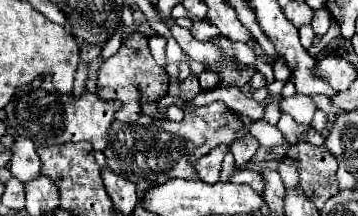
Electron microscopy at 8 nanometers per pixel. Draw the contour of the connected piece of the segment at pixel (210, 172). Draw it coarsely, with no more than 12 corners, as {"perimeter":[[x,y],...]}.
{"perimeter":[[227,145],[211,149],[197,167],[199,179],[217,183]]}

